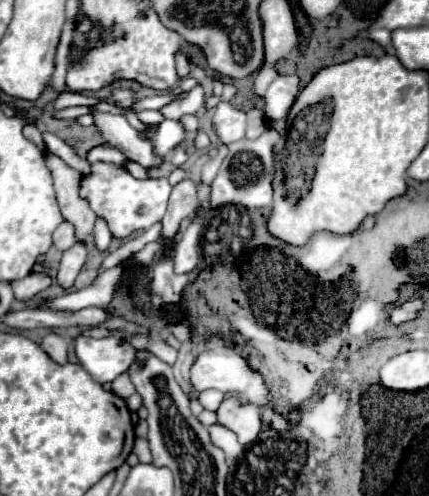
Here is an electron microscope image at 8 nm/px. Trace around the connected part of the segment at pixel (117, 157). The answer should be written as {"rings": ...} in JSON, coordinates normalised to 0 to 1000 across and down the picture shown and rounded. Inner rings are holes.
{"rings":[[[226,294],[207,306],[207,327],[263,327],[263,331],[282,331],[291,327],[291,315],[287,306],[277,306],[273,298],[259,298],[259,294]]]}

